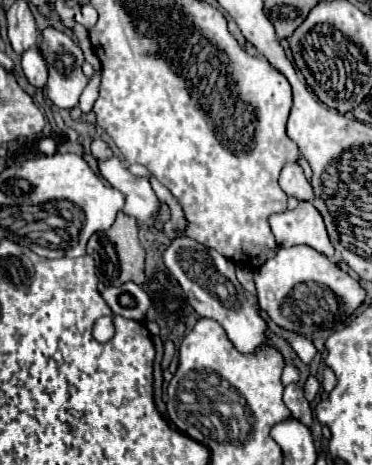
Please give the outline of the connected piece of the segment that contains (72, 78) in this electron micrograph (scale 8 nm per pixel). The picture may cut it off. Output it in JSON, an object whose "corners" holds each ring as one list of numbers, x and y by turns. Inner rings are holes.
{"corners":[[52,26,42,30,42,38,40,38,40,42,36,46,42,52,42,56,46,60,46,66,48,66,48,82,46,82,46,88,50,90,48,98,58,108,66,108,66,110,74,108,78,104,78,98,80,98,82,90,88,84,88,78,82,74,82,64,84,64,82,48,78,46,78,42,74,42,72,36,68,36,62,30,56,30]]}

